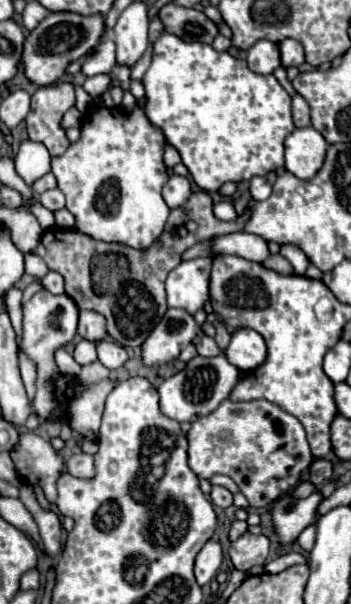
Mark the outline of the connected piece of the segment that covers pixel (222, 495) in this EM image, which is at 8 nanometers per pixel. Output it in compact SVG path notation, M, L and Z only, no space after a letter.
M215 485L215 487L211 489L211 501L213 501L217 507L221 507L221 509L231 507L231 505L233 505L233 493L231 493L229 489L225 489L225 487Z

